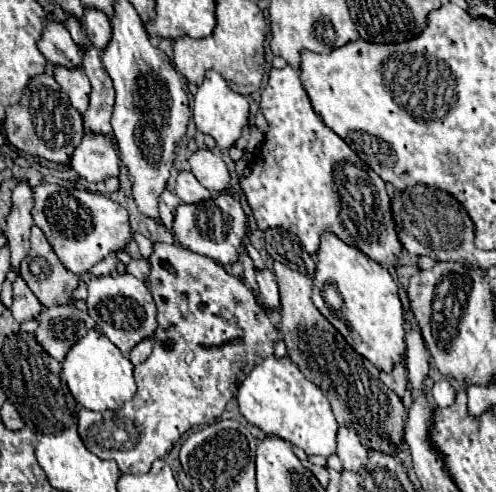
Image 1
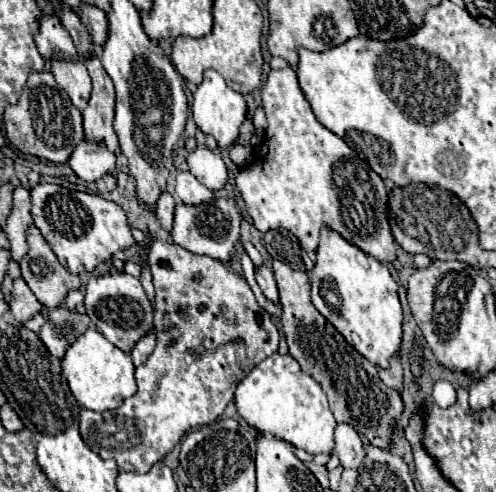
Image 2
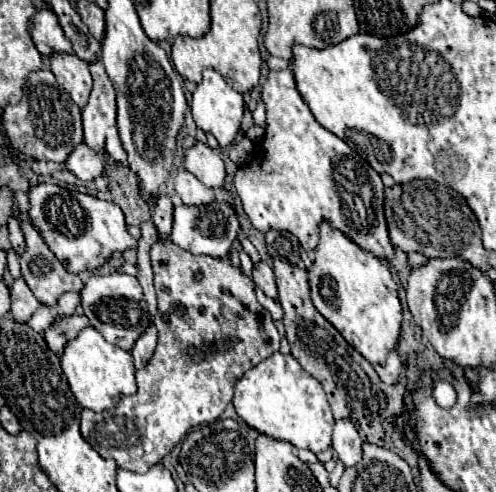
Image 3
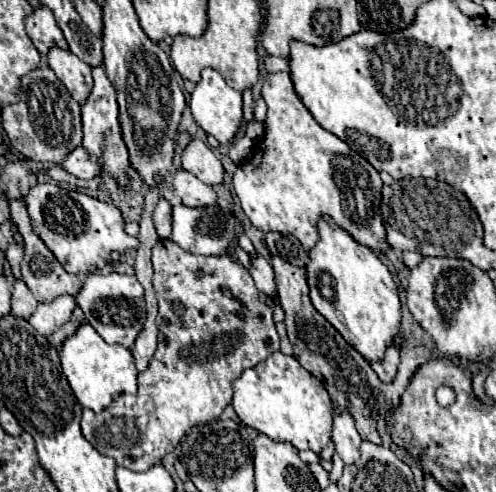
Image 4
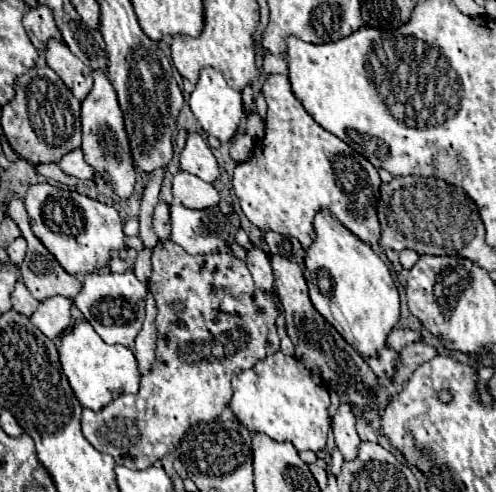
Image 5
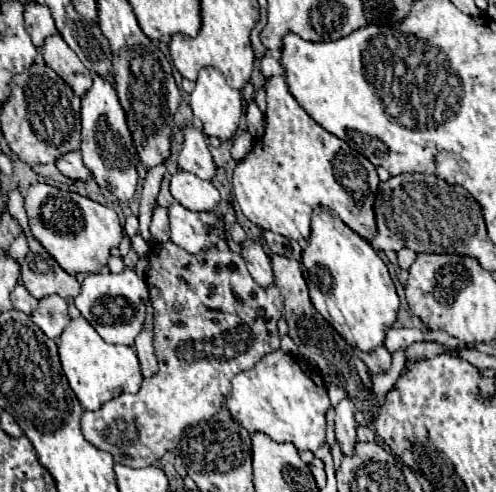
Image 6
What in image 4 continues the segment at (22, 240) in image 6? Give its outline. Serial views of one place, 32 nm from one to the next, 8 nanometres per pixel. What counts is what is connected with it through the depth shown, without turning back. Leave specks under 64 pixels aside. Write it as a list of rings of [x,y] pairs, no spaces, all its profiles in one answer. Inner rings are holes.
[[[12,243],[6,250],[6,258],[10,264],[11,272],[16,279],[21,279],[20,264],[24,256],[24,243],[16,244]]]

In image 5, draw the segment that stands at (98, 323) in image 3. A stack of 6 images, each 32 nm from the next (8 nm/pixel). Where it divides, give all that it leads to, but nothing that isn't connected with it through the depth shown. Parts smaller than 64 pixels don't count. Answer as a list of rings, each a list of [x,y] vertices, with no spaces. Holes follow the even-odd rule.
[[[110,272],[110,274],[88,274],[80,294],[74,298],[74,304],[106,344],[122,344],[126,348],[132,348],[134,338],[138,336],[144,322],[142,300],[146,300],[146,288],[136,278],[134,272],[124,274]]]

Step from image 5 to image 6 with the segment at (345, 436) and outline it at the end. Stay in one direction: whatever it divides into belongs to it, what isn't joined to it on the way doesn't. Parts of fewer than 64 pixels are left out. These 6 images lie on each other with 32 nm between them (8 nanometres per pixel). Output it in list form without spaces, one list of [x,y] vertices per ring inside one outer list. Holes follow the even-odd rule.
[[[344,398],[338,408],[336,408],[336,440],[340,444],[340,450],[342,454],[346,456],[352,456],[354,452],[354,446],[358,444],[358,438],[356,438],[356,420],[354,420],[354,412],[356,412],[356,406],[352,404],[352,400]]]

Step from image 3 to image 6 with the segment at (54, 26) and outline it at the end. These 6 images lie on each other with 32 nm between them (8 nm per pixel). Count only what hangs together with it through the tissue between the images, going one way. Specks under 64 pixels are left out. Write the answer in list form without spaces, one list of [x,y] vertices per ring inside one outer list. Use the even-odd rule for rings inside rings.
[[[26,4],[26,8],[24,8],[24,26],[26,26],[26,32],[32,38],[32,44],[38,50],[44,46],[44,40],[48,36],[58,34],[58,30],[54,26],[54,20],[52,20],[52,14],[50,14],[50,8],[42,6],[42,4],[40,6],[38,4]]]

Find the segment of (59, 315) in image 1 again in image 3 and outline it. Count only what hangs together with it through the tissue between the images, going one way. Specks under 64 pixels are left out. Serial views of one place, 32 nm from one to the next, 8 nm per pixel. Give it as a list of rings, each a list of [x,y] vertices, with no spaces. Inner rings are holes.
[[[78,314],[62,316],[62,318],[56,318],[50,328],[44,330],[44,340],[46,340],[48,348],[52,348],[52,352],[56,352],[56,356],[60,356],[64,352],[66,344],[70,340],[74,340],[78,336],[78,332],[84,330],[86,326],[88,326],[86,316],[78,316]]]

